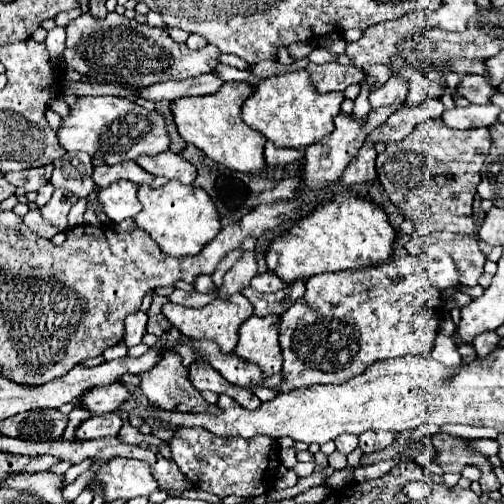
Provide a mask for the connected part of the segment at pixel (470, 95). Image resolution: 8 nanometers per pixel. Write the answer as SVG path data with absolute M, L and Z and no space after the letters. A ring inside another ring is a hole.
M463 75L461 85L455 91L469 99L469 103L473 105L489 105L489 97L499 89L491 87L481 75Z

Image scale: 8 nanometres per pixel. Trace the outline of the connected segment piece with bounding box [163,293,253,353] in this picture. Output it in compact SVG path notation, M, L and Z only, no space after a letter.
M235 293L223 301L215 299L201 309L189 309L189 307L181 307L175 303L165 303L163 315L167 317L167 321L173 327L177 327L181 331L181 335L191 337L191 339L211 339L211 341L219 343L221 351L233 353L233 349L239 341L239 327L245 323L245 319L249 319L253 315L253 307L249 305L249 301L241 293Z

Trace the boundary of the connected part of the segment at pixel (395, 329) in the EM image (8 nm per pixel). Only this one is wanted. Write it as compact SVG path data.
M427 247L421 255L397 255L371 269L321 273L307 281L307 291L279 323L279 343L283 353L283 385L275 391L307 389L319 383L343 383L365 371L375 361L395 359L403 355L429 357L439 329L441 293L449 285L457 285L457 269L452 258L441 247Z

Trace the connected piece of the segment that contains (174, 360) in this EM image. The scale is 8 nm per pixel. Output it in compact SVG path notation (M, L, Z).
M165 351L163 359L149 371L139 375L143 395L165 411L181 411L181 413L217 413L217 405L205 403L201 393L189 383L187 367L183 367L181 357L173 355L173 351Z

